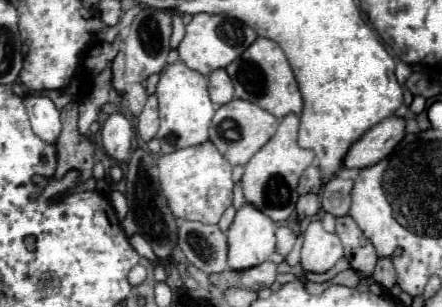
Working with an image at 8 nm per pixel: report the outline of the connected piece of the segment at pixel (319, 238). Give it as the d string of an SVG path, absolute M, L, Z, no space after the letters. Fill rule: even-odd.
M311 221L303 233L303 249L301 249L301 265L311 273L327 273L341 257L343 245L337 235L327 233L321 227L321 221Z

